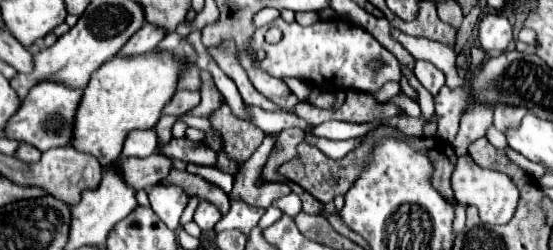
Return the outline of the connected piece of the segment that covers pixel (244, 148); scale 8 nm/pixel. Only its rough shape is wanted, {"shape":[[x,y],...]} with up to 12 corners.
{"shape":[[226,103],[208,121],[222,151],[246,161],[262,143],[256,125],[238,119]]}

